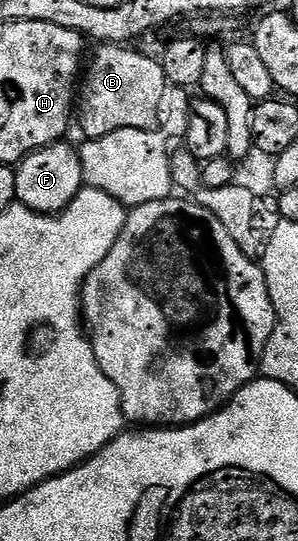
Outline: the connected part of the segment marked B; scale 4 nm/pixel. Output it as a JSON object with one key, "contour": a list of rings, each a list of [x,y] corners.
{"contour":[[[99,45],[95,50],[78,100],[78,124],[80,120],[83,135],[96,139],[116,129],[157,129],[160,103],[168,87],[159,61],[123,45]]]}

